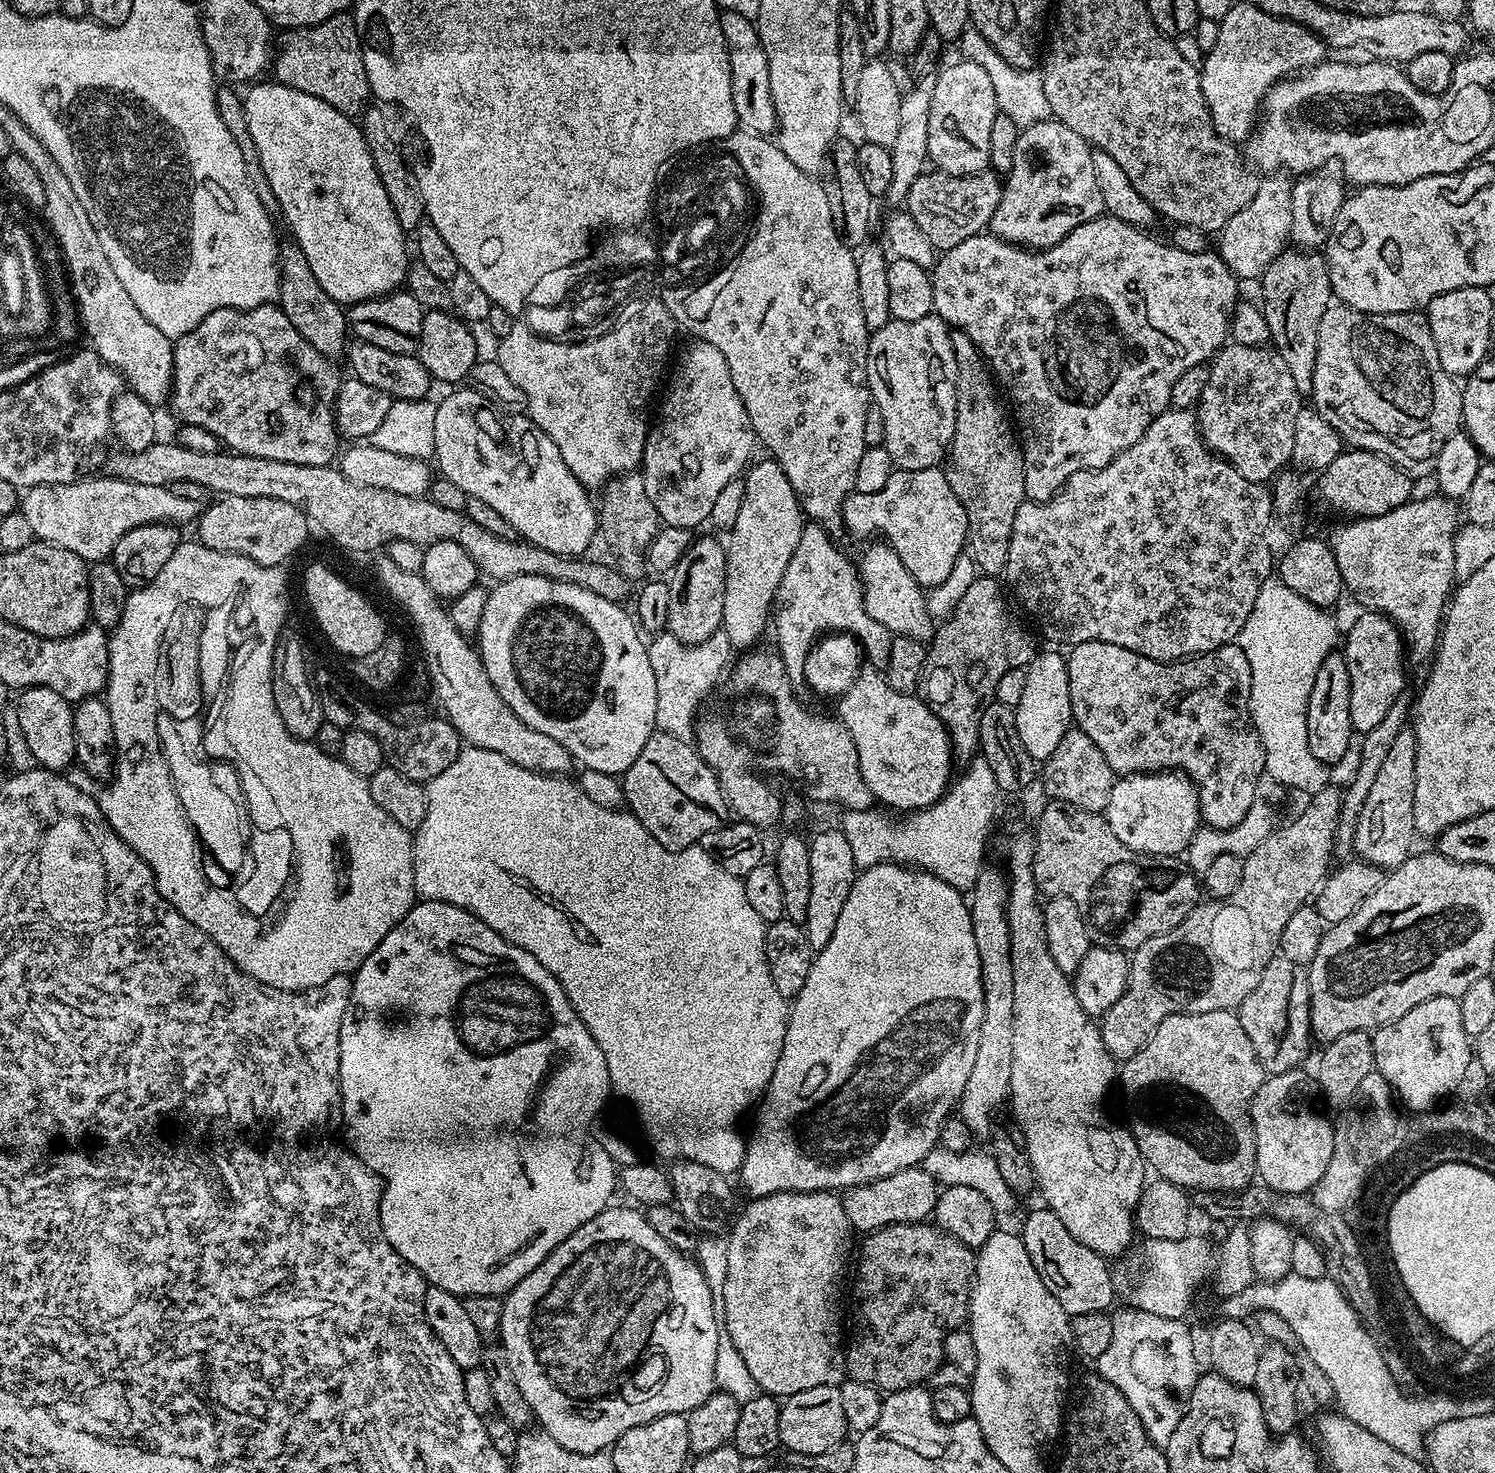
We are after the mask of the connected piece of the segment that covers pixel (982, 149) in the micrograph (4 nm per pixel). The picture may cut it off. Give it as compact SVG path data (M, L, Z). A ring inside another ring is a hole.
M957 59L957 64L944 68L936 76L934 98L930 102L930 146L928 159L948 176L975 176L989 167L990 130L998 113L993 83L975 62Z

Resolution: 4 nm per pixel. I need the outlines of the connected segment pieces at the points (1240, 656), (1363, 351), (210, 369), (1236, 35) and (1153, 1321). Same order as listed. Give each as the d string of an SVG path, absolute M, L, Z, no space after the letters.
M1110 642L1073 644L1069 652L1072 653L1067 653L1066 659L1075 727L1081 728L1102 754L1106 754L1106 762L1110 762L1113 772L1120 776L1169 770L1182 772L1200 793L1200 819L1208 828L1237 828L1247 818L1248 811L1257 803L1256 787L1266 769L1264 747L1248 711L1252 671L1239 643L1170 664L1134 654L1134 650Z
M1339 302L1333 303L1326 314L1322 314L1322 322L1318 325L1318 358L1314 362L1314 386L1310 400L1316 412L1322 414L1322 418L1326 418L1326 422L1330 422L1330 426L1334 426L1347 443L1349 440L1352 448L1376 452L1416 478L1423 474L1424 464L1431 465L1435 461L1444 443L1461 431L1464 418L1464 393L1461 385L1446 370L1442 370L1442 362L1438 362L1438 346L1434 346L1434 334L1430 334L1428 318L1423 311L1374 314L1359 312Z
M275 303L263 304L257 308L245 308L243 310L238 308L219 308L210 314L206 314L206 318L202 318L202 322L198 322L198 326L188 329L186 334L175 337L172 346L170 405L172 404L172 412L177 416L177 421L180 424L193 424L194 426L202 426L202 430L210 430L210 434L214 434L225 449L239 455L253 456L254 458L270 458L278 462L305 464L306 466L328 466L338 456L338 448L336 452L338 433L334 419L334 405L336 396L342 387L342 379L340 380L334 365L336 364L331 359L320 354L318 350L314 350L314 346L294 328L290 319L286 318L286 314Z
M1250 2L1233 3L1230 11L1220 17L1219 21L1218 42L1214 42L1214 50L1206 53L1200 68L1202 94L1206 98L1216 133L1233 142L1244 142L1252 135L1258 123L1268 91L1281 80L1321 63L1325 59L1326 45L1302 25L1283 20L1274 14L1266 14L1266 10Z
M1135 1306L1127 1307L1111 1313L1114 1339L1109 1349L1094 1361L1094 1368L1100 1371L1097 1373L1101 1379L1122 1390L1150 1439L1167 1446L1182 1422L1198 1379L1196 1344L1183 1319L1171 1320Z

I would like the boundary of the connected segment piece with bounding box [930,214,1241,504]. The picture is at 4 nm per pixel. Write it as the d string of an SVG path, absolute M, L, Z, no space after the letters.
M1101 214L1095 220L1082 222L1082 226L1070 230L1070 234L1066 234L1066 238L1062 238L1062 242L1058 242L1053 248L1029 250L1019 244L1009 244L1008 241L991 234L971 236L966 238L966 242L958 242L958 246L947 249L931 269L933 313L942 317L949 329L968 335L970 342L974 342L974 346L988 361L988 367L992 369L992 375L998 381L999 387L1008 391L1010 412L1014 417L1024 454L1024 495L1029 501L1041 504L1054 498L1075 472L1095 472L1130 446L1134 446L1146 434L1150 424L1163 412L1169 411L1172 391L1178 378L1182 378L1182 374L1186 374L1186 370L1194 366L1207 365L1219 350L1229 343L1230 321L1241 299L1241 285L1237 276L1215 251L1187 252L1177 248L1175 243L1163 244L1147 234L1147 231L1120 221L1112 215Z

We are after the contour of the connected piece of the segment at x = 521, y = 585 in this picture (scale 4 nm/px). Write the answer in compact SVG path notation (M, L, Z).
M522 574L509 580L499 581L495 587L496 589L488 592L486 606L482 610L482 622L478 629L478 637L480 636L478 651L480 661L484 664L484 672L490 678L494 690L498 690L502 702L506 702L506 706L510 706L510 710L514 710L514 714L518 714L518 718L526 722L526 726L534 726L534 730L554 738L554 742L562 742L562 746L566 746L566 750L577 765L590 770L602 770L602 774L610 774L614 777L619 777L626 770L630 770L630 766L634 766L634 758L642 754L642 746L646 746L646 742L652 737L656 728L658 682L654 682L654 666L650 666L648 644L643 640L645 637L637 621L630 615L629 609L627 612L620 604L610 602L606 598L598 598L598 594L590 594L590 590L582 586L574 586L570 582L558 582L554 578L534 574Z

